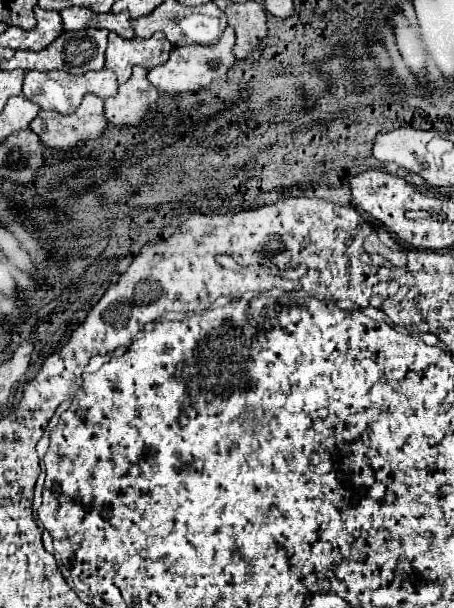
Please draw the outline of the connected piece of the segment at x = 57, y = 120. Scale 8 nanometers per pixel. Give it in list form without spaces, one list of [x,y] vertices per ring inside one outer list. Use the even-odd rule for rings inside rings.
[[[86,95],[82,105],[70,115],[40,111],[40,115],[30,123],[30,129],[46,147],[70,151],[74,147],[82,147],[90,139],[98,139],[106,125],[104,99]]]

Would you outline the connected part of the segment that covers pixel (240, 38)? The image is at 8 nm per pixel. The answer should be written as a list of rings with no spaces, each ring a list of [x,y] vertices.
[[[256,1],[228,3],[224,9],[228,25],[236,31],[234,55],[236,59],[246,59],[246,55],[266,37],[266,11]]]

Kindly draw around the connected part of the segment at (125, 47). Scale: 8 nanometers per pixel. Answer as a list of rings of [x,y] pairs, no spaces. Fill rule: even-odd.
[[[160,31],[150,39],[122,39],[116,33],[110,33],[106,49],[106,69],[110,69],[118,77],[118,85],[122,85],[130,79],[134,65],[152,69],[168,61],[170,51],[172,45]]]

